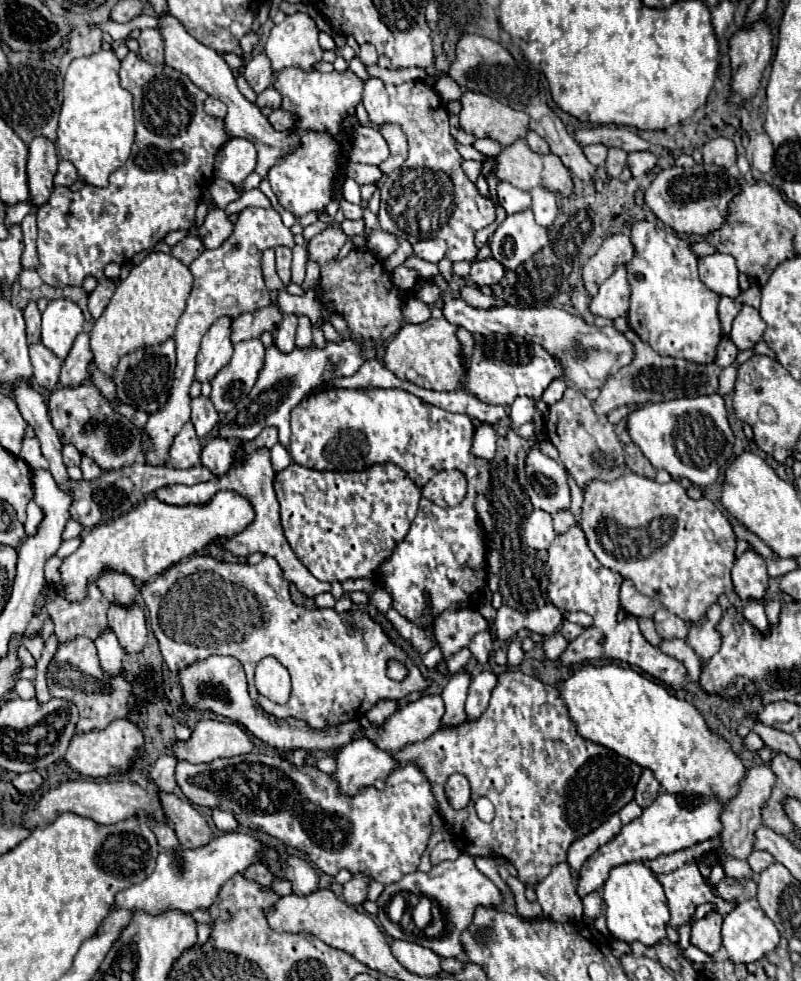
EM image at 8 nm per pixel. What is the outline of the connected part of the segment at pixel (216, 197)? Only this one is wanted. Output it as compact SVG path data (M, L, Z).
M218 179L208 187L208 193L212 197L214 207L220 207L220 209L224 209L230 201L238 199L238 193L234 193L234 189L230 189L230 185L226 185L224 181L218 181Z

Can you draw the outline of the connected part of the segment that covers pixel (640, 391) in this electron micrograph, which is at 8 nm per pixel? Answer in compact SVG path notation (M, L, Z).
M628 331L626 337L636 345L636 357L634 361L620 369L616 375L606 379L606 383L600 389L598 399L594 401L594 411L598 415L608 415L612 409L642 401L668 401L674 397L696 397L696 395L710 395L718 391L718 365L694 365L686 359L674 359L674 357L662 357L656 351L650 349L634 331Z

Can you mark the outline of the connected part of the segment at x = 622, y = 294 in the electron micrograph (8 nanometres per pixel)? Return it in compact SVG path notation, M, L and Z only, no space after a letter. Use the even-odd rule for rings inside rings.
M620 265L612 273L612 277L608 277L600 285L598 295L592 297L590 311L594 315L606 317L606 319L626 317L628 301L630 301L630 287L628 287L628 281L626 281L626 265Z

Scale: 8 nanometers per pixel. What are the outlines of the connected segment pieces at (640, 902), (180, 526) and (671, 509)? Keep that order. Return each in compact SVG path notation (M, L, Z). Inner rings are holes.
M644 861L624 863L610 871L610 877L602 889L606 901L606 925L614 939L632 943L640 941L644 945L654 945L666 937L666 925L670 921L668 901L664 889L652 869Z
M218 491L202 505L168 505L156 497L146 497L126 515L94 527L82 539L82 545L62 561L62 581L54 591L66 595L70 601L80 601L86 595L86 585L94 583L104 569L128 573L136 581L148 581L170 565L196 555L210 543L242 533L254 517L252 503L236 491Z
M632 471L610 483L596 479L588 481L584 487L584 503L578 525L586 535L590 551L604 567L620 573L624 579L632 579L640 593L660 601L668 611L684 621L698 621L708 605L718 601L718 595L732 591L730 571L736 561L736 535L730 521L716 509L710 499L690 499L686 489L676 481L658 483ZM658 517L664 523L660 523L660 527L650 527L650 523Z

